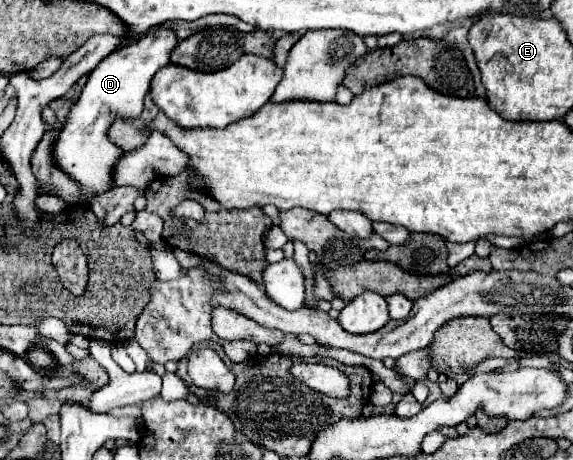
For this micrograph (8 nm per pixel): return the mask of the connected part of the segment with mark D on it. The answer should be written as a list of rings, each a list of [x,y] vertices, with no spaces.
[[[160,30],[152,36],[138,40],[132,46],[124,46],[124,48],[118,48],[116,52],[110,52],[88,74],[88,82],[82,88],[80,98],[68,110],[66,122],[56,142],[52,144],[54,166],[60,168],[64,174],[68,174],[76,182],[82,194],[76,206],[88,206],[94,198],[116,188],[114,168],[126,152],[118,148],[118,144],[108,136],[108,132],[118,118],[130,120],[142,114],[150,80],[158,68],[170,62],[170,52],[176,44],[178,40],[172,32]]]

